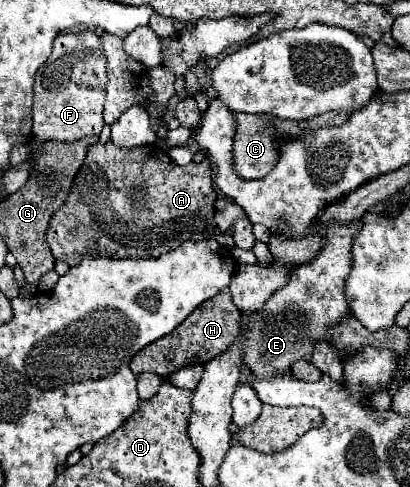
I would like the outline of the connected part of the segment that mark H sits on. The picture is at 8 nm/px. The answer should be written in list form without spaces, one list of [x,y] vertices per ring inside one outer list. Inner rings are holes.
[[[225,288],[225,290],[221,290],[221,294],[207,300],[205,304],[201,304],[181,326],[177,326],[175,332],[159,338],[157,342],[151,342],[141,352],[137,352],[133,356],[129,368],[133,370],[133,374],[153,372],[153,374],[159,374],[161,378],[167,378],[185,366],[205,364],[211,358],[219,356],[227,346],[231,346],[231,342],[239,334],[239,320],[241,320],[241,312],[231,302],[229,288]]]

